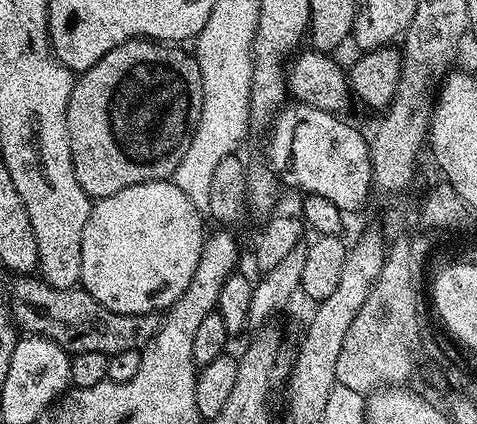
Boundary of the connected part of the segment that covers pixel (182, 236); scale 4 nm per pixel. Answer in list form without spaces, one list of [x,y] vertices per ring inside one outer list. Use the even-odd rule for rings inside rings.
[[[172,181],[130,185],[122,193],[114,193],[114,197],[95,200],[86,229],[82,229],[80,283],[114,313],[163,312],[182,297],[186,285],[190,285],[190,277],[194,277],[194,269],[198,269],[206,238],[204,219],[194,201]]]

